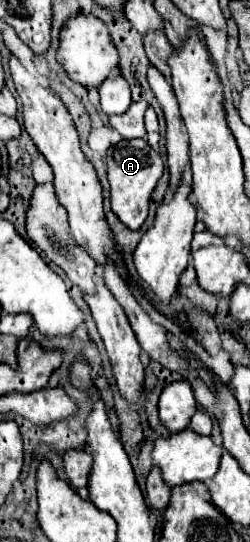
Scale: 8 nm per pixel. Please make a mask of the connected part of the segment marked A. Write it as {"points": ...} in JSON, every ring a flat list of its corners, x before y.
{"points":[[125,139,107,151,107,179,111,185,111,209,123,225,137,231,149,211,149,199,163,175,161,155,151,149,143,139]]}

